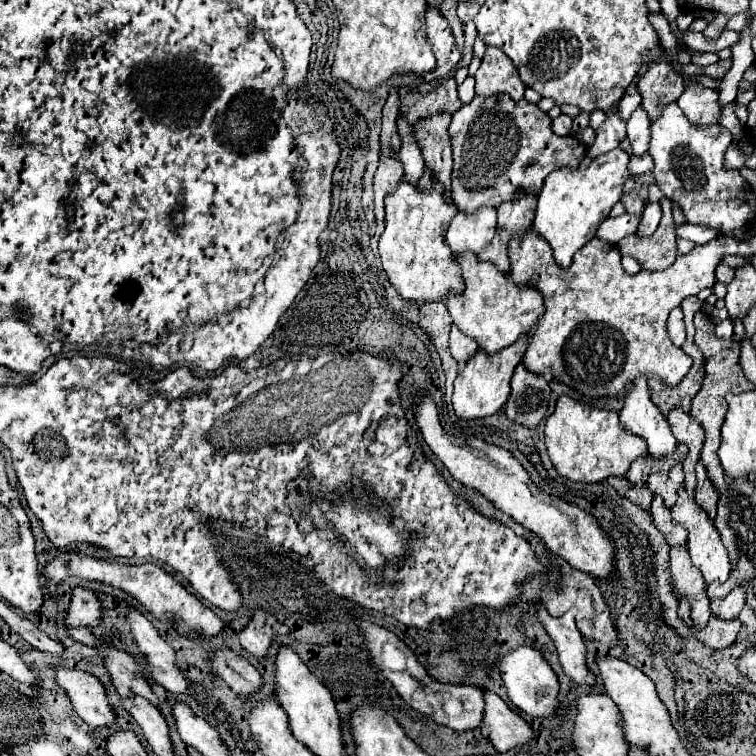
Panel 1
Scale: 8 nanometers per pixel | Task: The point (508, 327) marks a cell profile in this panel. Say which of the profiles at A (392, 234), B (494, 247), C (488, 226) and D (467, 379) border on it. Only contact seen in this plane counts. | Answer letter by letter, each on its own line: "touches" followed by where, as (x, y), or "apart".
A: touches (461, 277)
B: touches (492, 264)
C: touches (467, 250)
D: touches (502, 348)

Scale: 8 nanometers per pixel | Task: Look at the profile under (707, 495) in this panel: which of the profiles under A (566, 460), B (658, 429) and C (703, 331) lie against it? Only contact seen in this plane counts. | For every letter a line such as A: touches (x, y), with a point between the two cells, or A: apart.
A: apart
B: apart
C: touches (708, 476)

